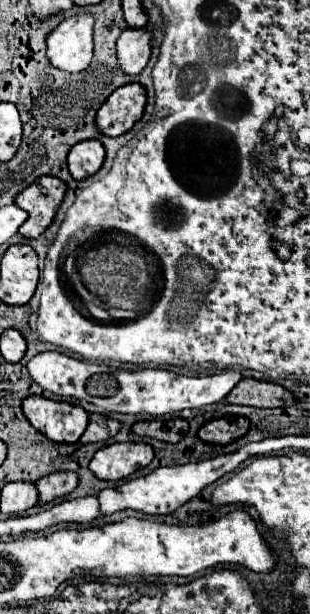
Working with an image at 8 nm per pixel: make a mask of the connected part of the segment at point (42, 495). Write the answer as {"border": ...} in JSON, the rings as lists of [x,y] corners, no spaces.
{"border":[[[56,472],[40,478],[36,482],[38,488],[38,504],[54,502],[66,494],[70,494],[78,486],[78,476],[72,472]]]}

